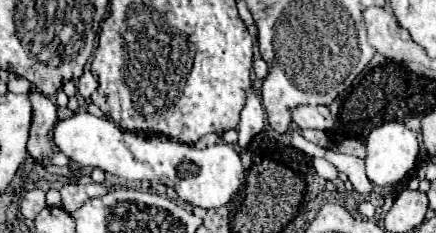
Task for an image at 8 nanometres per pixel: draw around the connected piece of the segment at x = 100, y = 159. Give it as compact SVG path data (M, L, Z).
M76 113L54 127L54 143L74 163L100 167L102 171L126 181L162 183L178 193L180 199L202 207L218 209L226 205L244 181L244 165L234 145L224 141L196 149L194 145L180 143L168 137L136 135L120 129L110 119L98 119L90 113Z

